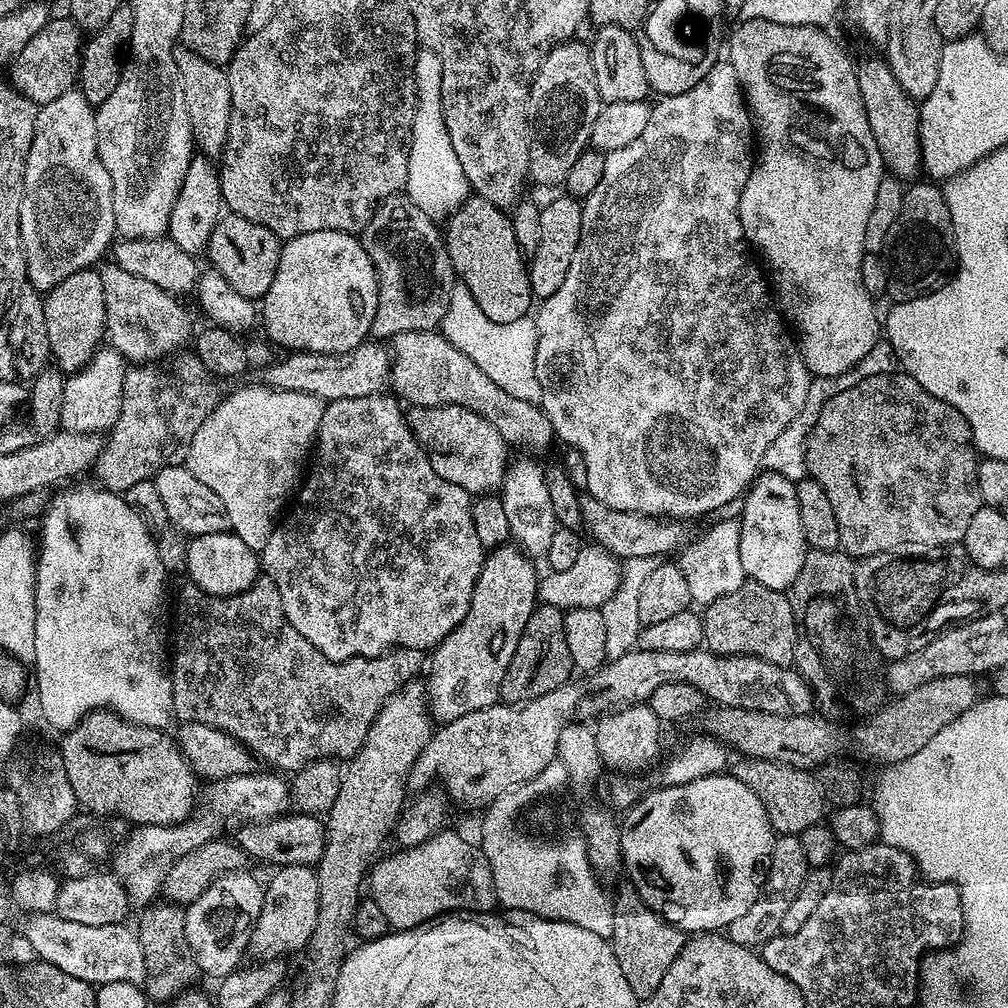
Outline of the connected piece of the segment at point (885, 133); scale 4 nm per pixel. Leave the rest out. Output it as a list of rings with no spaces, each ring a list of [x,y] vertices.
[[[887,59],[859,61],[856,69],[858,78],[858,90],[862,94],[862,106],[866,106],[866,122],[870,122],[870,130],[874,134],[874,142],[878,142],[878,150],[884,159],[884,167],[893,176],[900,177],[908,182],[913,179],[912,175],[921,171],[920,162],[920,110],[917,101],[912,99],[906,90],[902,90],[902,85],[898,78],[890,70]]]

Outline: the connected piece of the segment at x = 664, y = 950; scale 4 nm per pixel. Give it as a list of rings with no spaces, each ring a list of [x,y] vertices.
[[[624,882],[617,892],[614,892],[612,902],[614,910],[614,926],[610,941],[614,954],[618,958],[618,966],[622,966],[622,975],[630,982],[630,990],[634,990],[641,1002],[648,1000],[658,990],[658,982],[670,970],[670,962],[678,958],[686,943],[685,933],[666,922],[647,904],[631,882]]]

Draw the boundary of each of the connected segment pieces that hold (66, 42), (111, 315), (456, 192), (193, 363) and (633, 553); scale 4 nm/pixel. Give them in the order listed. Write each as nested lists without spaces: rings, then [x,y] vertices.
[[[70,18],[49,19],[48,24],[10,62],[10,79],[18,91],[36,105],[49,104],[61,94],[73,91],[80,79],[80,54],[82,51],[82,29]]]
[[[115,262],[101,267],[99,274],[106,302],[106,340],[125,361],[132,363],[133,360],[136,363],[133,365],[144,366],[156,362],[152,360],[179,353],[183,349],[180,347],[193,339],[192,320],[180,305],[181,301],[172,293],[154,286],[154,282],[146,282],[146,278],[138,278],[138,274],[129,274]]]
[[[447,134],[440,136],[413,135],[408,151],[408,183],[406,195],[431,220],[437,222],[447,221],[453,212],[457,212],[470,195],[468,179],[462,172],[458,162],[458,154],[454,154],[454,146],[450,144]]]
[[[195,354],[184,355],[175,357],[172,372],[155,372],[152,366],[125,371],[122,410],[118,422],[107,433],[102,454],[98,454],[94,465],[99,487],[123,494],[137,482],[152,480],[162,469],[181,466],[187,461],[190,442],[194,442],[198,426],[219,406],[222,391],[221,381],[209,373]]]
[[[587,494],[580,496],[583,527],[595,543],[600,544],[610,555],[623,562],[630,558],[664,558],[667,552],[679,553],[688,547],[694,539],[693,525],[682,520],[669,520],[658,516],[647,516],[626,510],[614,510],[606,502]]]

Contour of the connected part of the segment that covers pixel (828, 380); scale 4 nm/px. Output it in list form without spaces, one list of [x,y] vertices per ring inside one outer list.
[[[886,338],[876,340],[870,353],[862,358],[848,371],[836,376],[815,376],[812,377],[811,384],[807,388],[806,402],[799,414],[792,420],[790,426],[786,426],[781,434],[771,442],[766,454],[763,455],[762,466],[769,472],[782,474],[786,479],[793,482],[803,480],[807,477],[808,463],[806,462],[805,450],[808,449],[808,438],[812,433],[812,428],[818,422],[818,416],[821,413],[822,406],[835,394],[840,394],[844,389],[853,389],[859,382],[865,381],[866,378],[877,376],[882,373],[897,371],[899,360],[894,348]]]

